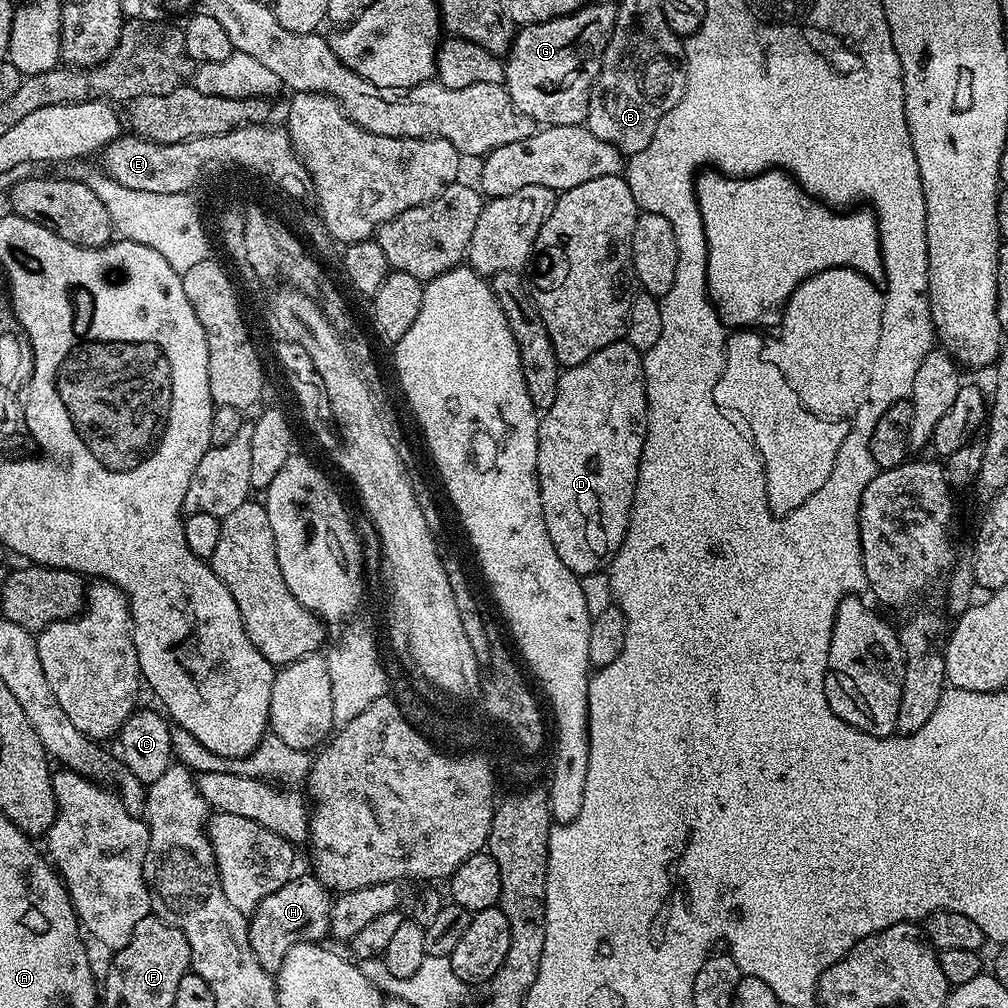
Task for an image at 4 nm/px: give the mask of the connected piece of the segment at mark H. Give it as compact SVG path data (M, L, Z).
M293 874L274 894L262 898L256 911L251 913L248 922L250 950L258 958L258 966L269 974L275 974L282 966L286 954L296 944L314 944L323 941L329 935L330 910L333 893L325 888L324 883L315 874L300 876Z

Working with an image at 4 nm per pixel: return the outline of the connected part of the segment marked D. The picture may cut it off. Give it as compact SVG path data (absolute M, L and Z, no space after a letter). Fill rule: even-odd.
M627 339L616 340L610 346L590 354L586 362L582 362L573 368L563 369L558 382L558 395L554 397L554 403L550 410L546 410L540 416L540 429L538 430L538 462L536 463L536 477L540 483L540 497L542 498L542 514L546 518L546 530L550 534L550 542L554 542L554 550L562 562L571 572L577 576L590 575L607 569L616 552L622 546L624 535L630 522L630 510L634 502L634 490L638 482L638 466L644 449L644 436L648 432L648 399L646 398L646 386L644 385L644 361L641 353L634 346L630 346Z

